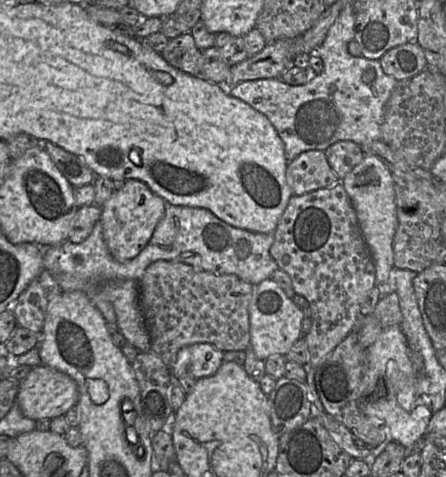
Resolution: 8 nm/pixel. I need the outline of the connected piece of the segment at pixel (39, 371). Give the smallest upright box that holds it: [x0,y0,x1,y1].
[16,365,78,421]

